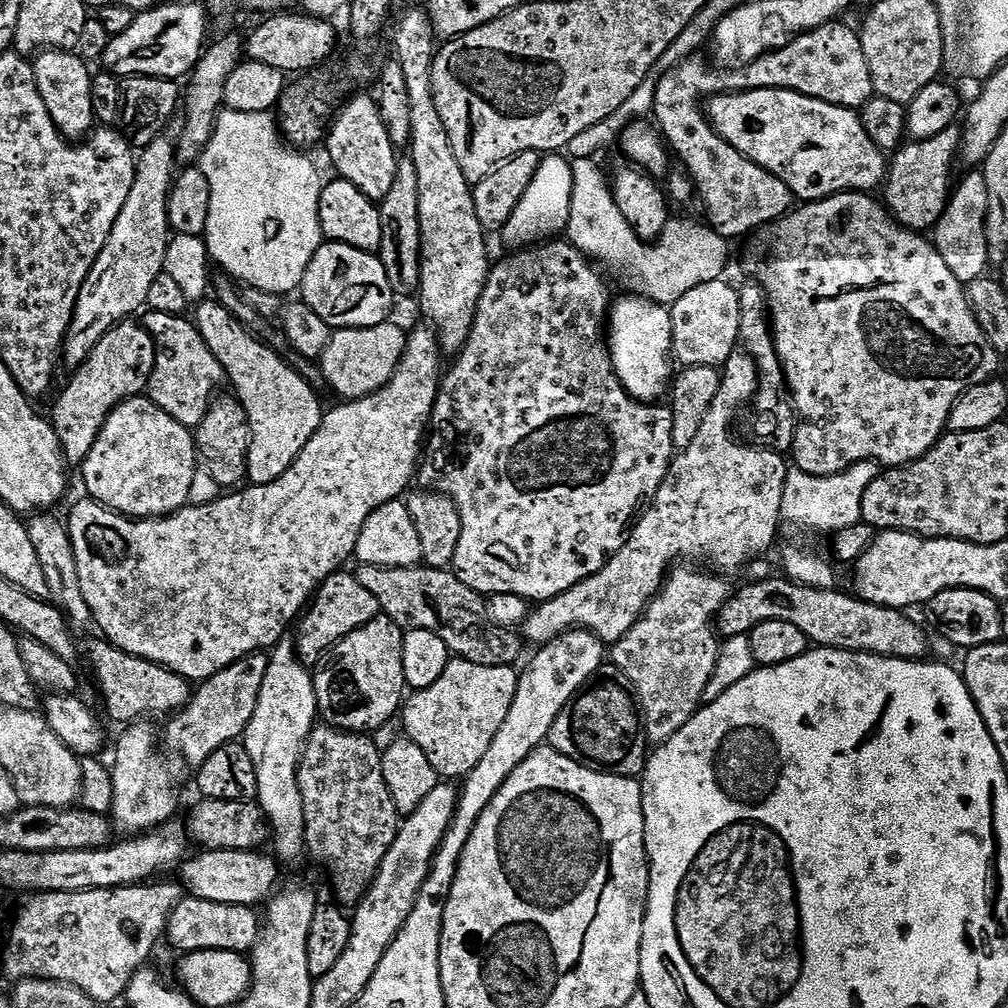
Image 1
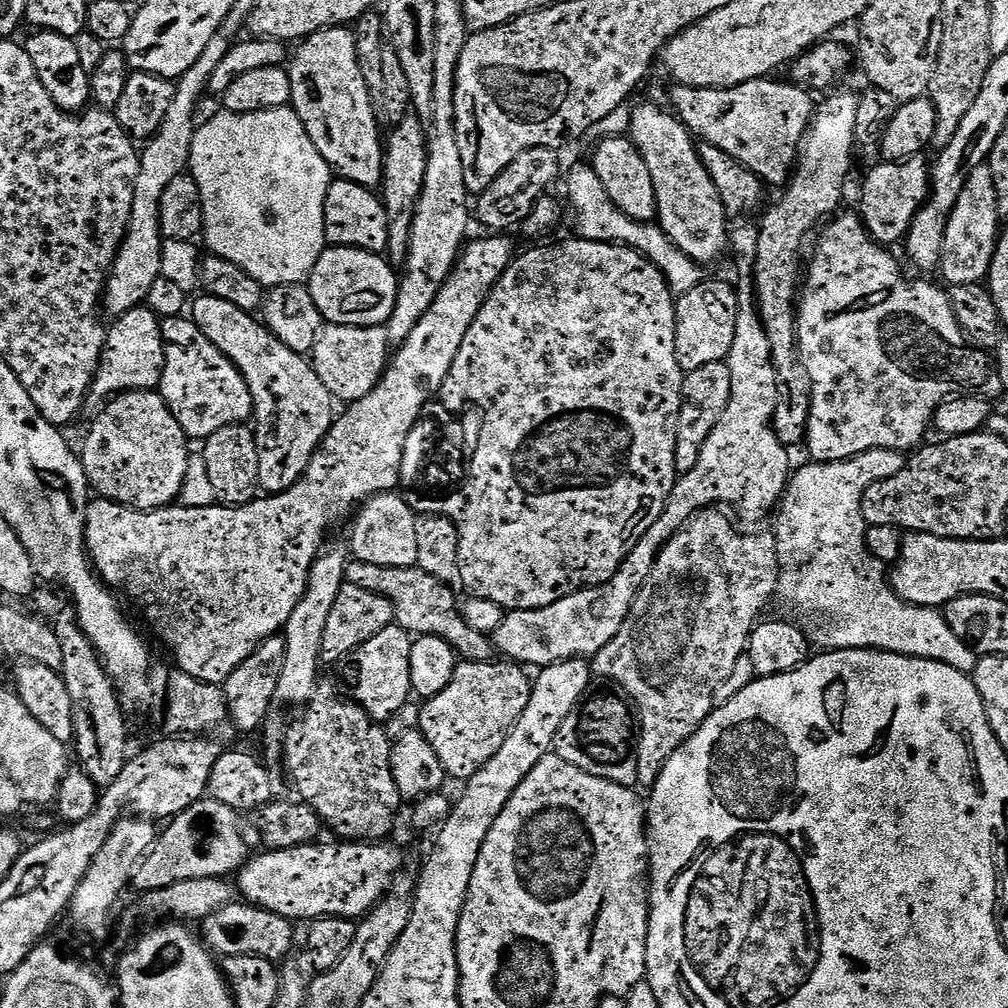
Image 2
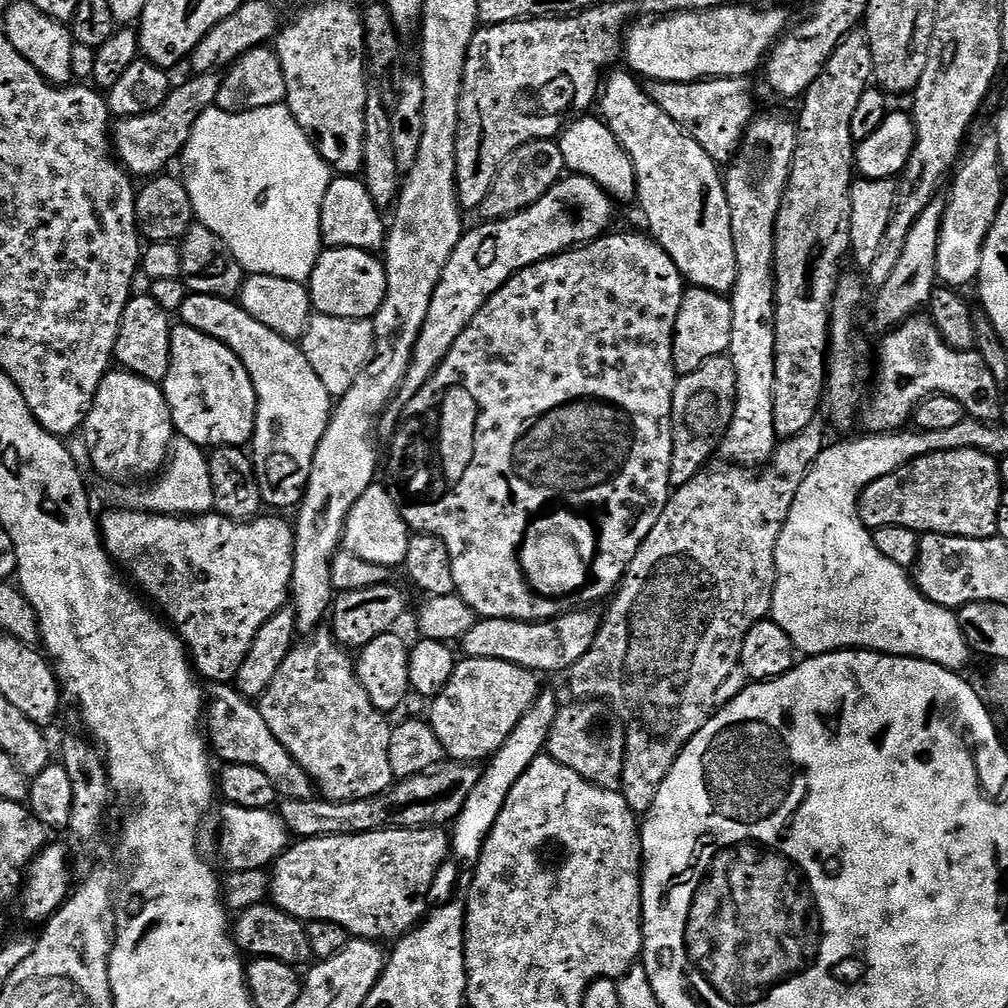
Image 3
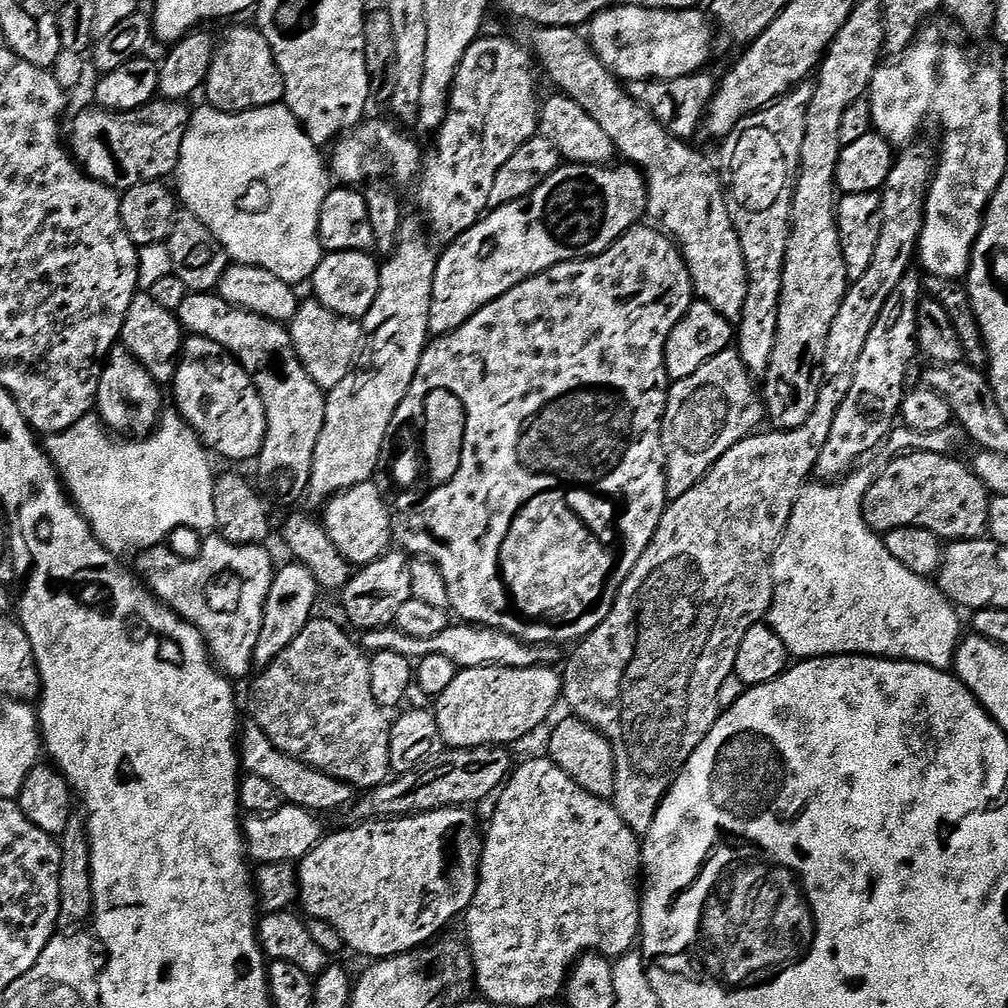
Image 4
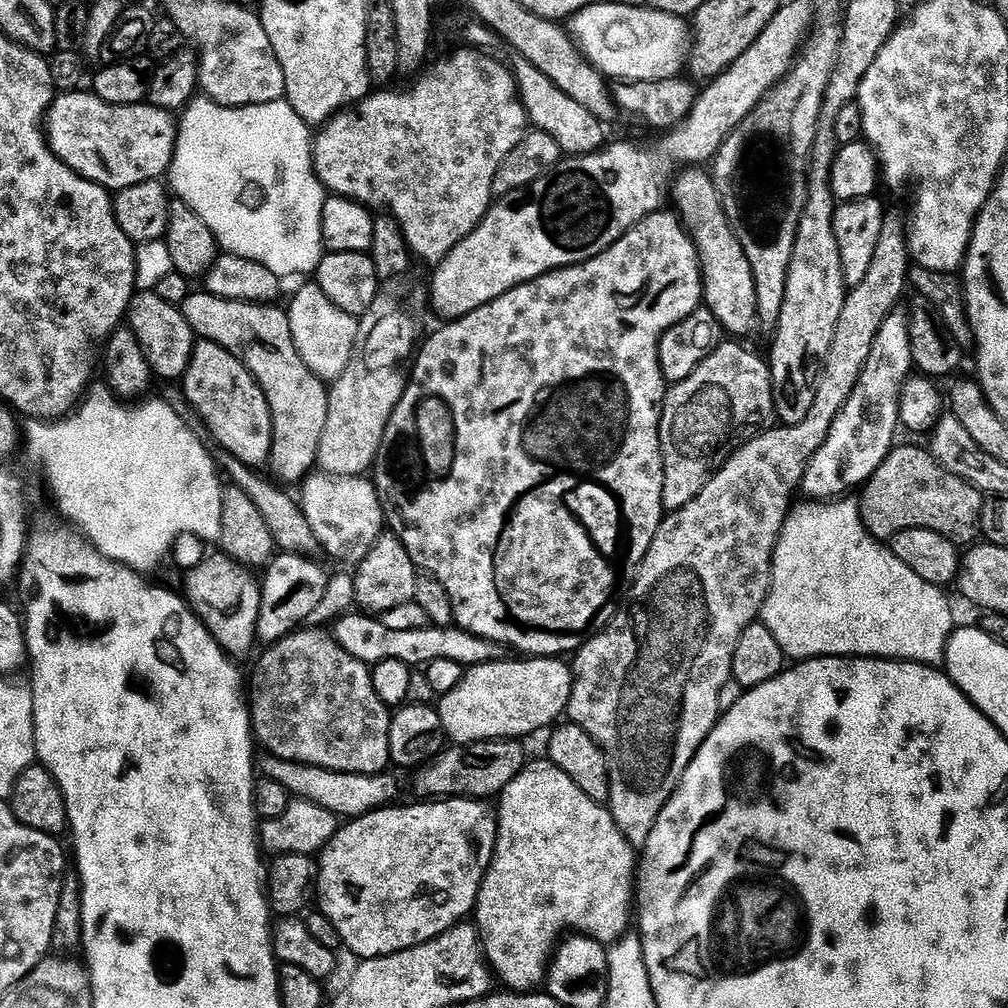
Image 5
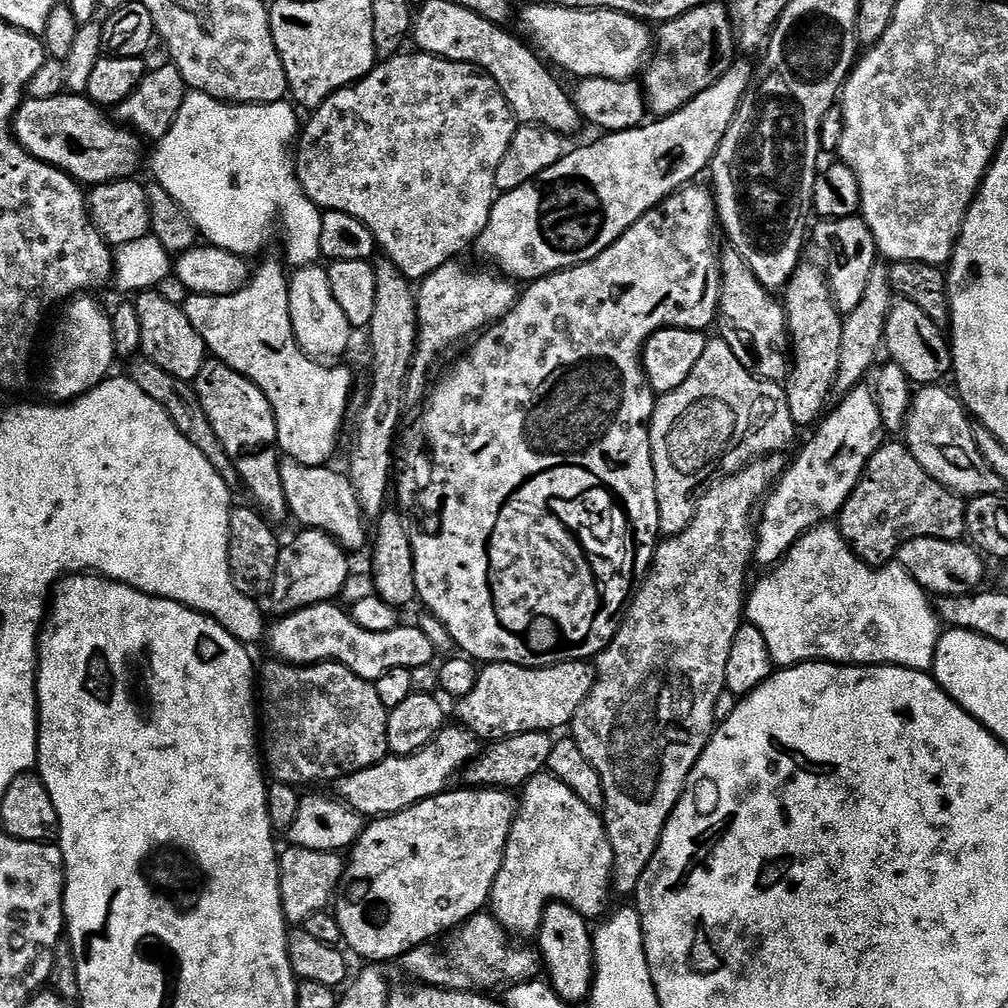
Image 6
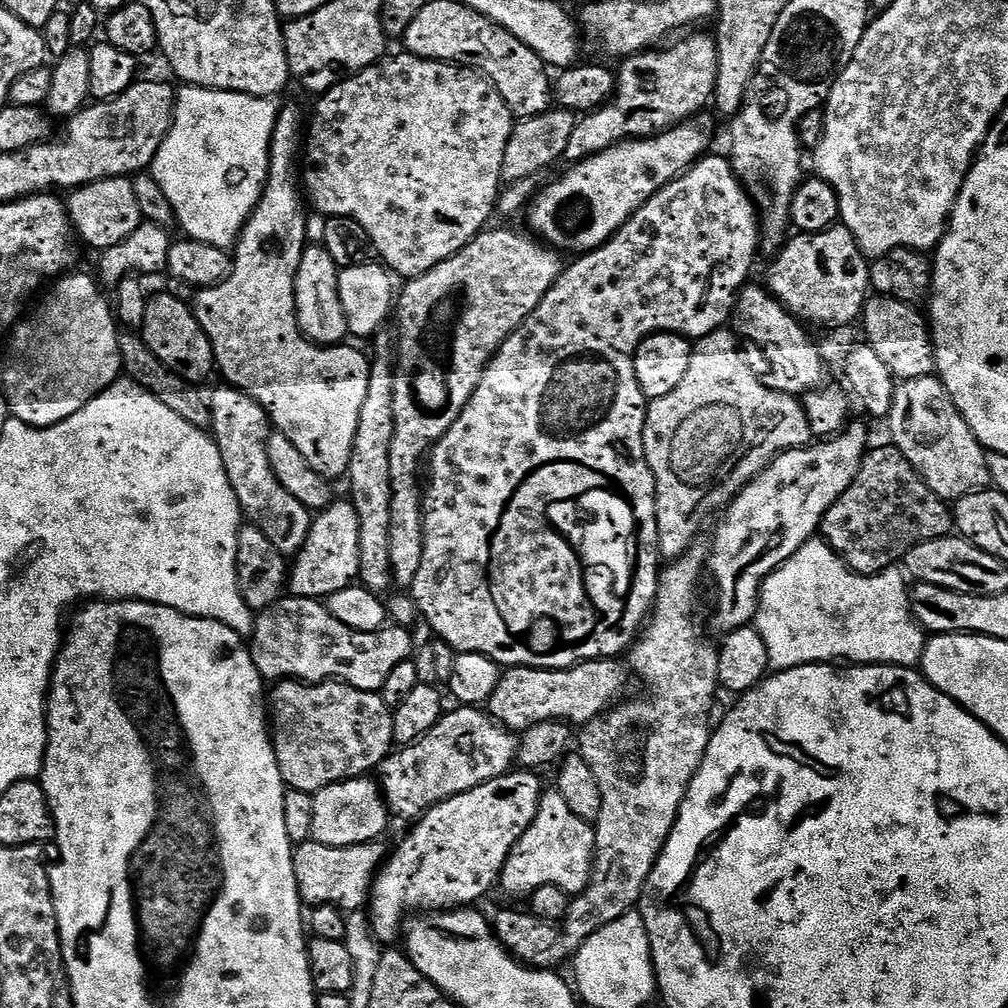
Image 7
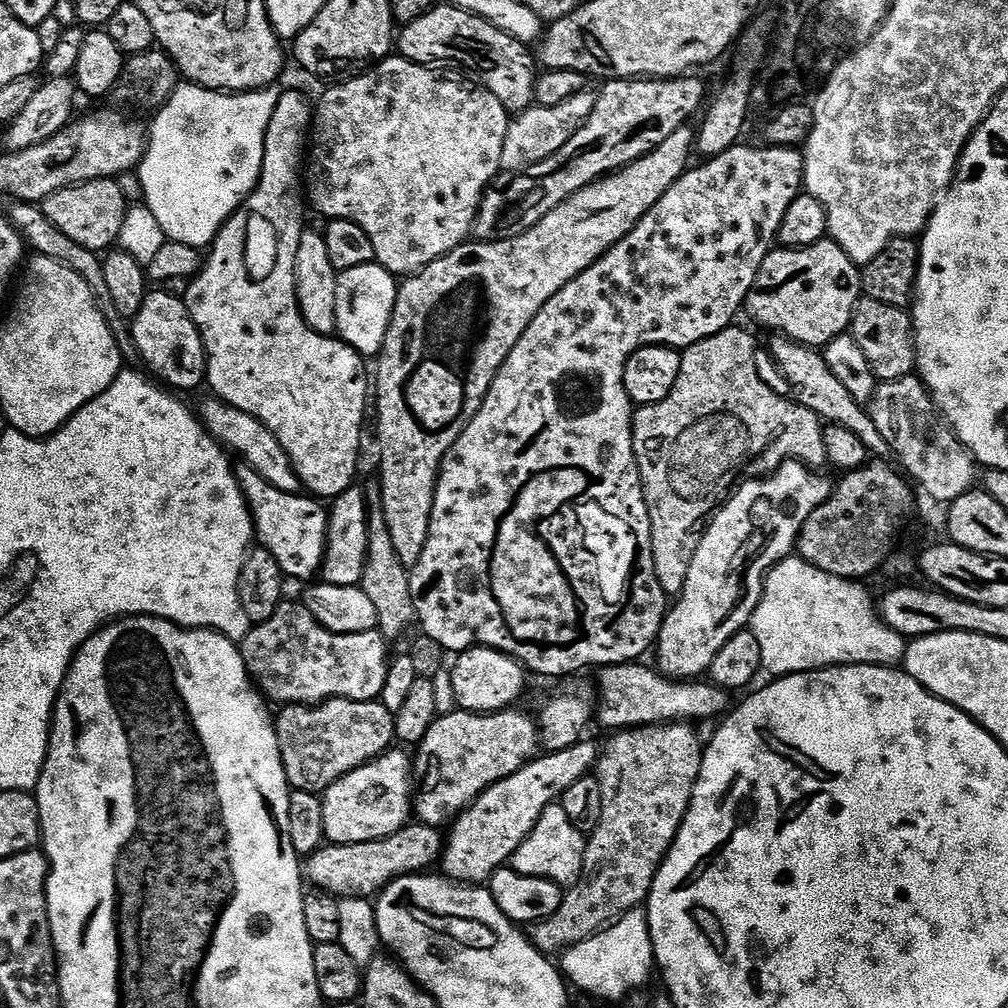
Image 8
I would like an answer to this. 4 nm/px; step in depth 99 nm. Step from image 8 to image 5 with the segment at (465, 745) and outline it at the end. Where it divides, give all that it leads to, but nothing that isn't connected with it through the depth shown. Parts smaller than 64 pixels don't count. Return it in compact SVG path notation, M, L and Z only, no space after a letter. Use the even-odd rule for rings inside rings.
M268 756L263 761L262 772L267 779L274 782L282 782L286 790L297 800L314 802L330 810L338 818L355 818L365 816L367 812L373 812L379 808L387 808L392 800L400 792L400 784L389 774L350 774L338 770L326 770L322 766L310 766L299 764L289 760L279 760L276 756Z

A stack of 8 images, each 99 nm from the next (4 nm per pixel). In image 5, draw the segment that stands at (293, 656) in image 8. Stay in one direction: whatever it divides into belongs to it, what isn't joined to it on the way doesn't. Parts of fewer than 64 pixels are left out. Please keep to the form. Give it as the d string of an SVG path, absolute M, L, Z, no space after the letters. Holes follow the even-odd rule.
M375 615L344 616L336 624L334 637L337 643L346 650L346 654L354 654L366 665L377 664L383 660L406 662L410 666L426 666L438 658L450 658L450 662L458 662L465 666L489 664L491 660L501 659L501 645L492 644L489 640L478 638L465 632L463 628L433 628L422 630L390 630Z

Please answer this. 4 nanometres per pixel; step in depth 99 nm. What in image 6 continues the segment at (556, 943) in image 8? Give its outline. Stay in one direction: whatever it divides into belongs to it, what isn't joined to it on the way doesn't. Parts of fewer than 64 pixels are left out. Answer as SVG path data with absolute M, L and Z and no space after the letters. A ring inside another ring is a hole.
M773 452L770 456L761 456L753 460L752 463L747 464L741 472L736 472L732 476L717 480L708 489L708 492L700 500L700 505L690 522L690 526L686 526L686 530L682 530L682 534L661 539L657 543L656 553L652 555L652 570L649 572L647 580L638 590L638 594L626 614L618 634L614 634L610 646L606 646L606 650L595 657L596 681L586 698L586 702L582 702L582 706L574 714L570 725L570 736L571 739L575 740L578 750L582 750L582 754L586 754L586 758L590 758L594 770L598 770L598 774L602 778L602 786L606 794L606 802L602 809L602 819L604 828L610 838L610 846L616 855L614 866L612 867L612 886L619 895L621 892L622 895L631 897L635 893L646 866L650 866L650 858L654 858L654 854L658 850L666 822L670 818L670 814L678 806L680 795L682 795L684 787L688 784L690 774L694 770L696 763L700 761L700 755L704 752L704 747L711 740L712 733L717 727L718 715L716 716L716 707L720 704L720 695L725 695L726 692L724 687L726 682L726 661L730 658L730 646L734 646L734 634L738 634L740 625L746 616L746 593L750 588L750 580L748 584L748 567L753 567L758 539L758 520L756 515L758 509L768 499L769 492L772 491L781 474L787 470L790 460L789 457L786 457L787 455L784 452ZM481 910L465 920L455 929L448 948L432 948L431 943L412 948L404 957L402 965L421 985L429 988L447 988L449 992L480 992L530 984L542 972L542 957L535 947L527 948L527 943L517 942L491 911Z

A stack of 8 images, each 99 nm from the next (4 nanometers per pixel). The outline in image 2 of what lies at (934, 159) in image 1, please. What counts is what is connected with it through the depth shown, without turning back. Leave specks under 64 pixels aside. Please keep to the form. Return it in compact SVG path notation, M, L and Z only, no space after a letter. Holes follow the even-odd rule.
M919 155L908 160L884 160L865 174L864 185L860 188L858 215L877 244L899 245L907 237L918 210L928 200L932 173L929 161L924 159L923 155Z

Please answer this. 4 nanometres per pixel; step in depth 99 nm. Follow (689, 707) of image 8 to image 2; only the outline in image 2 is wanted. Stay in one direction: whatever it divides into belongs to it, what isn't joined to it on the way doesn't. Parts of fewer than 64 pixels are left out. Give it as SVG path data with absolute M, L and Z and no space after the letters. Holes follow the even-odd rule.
M460 662L446 688L423 701L418 730L434 746L438 762L442 762L451 779L453 776L459 782L467 782L498 754L532 693L530 676L524 672L527 671L515 662Z

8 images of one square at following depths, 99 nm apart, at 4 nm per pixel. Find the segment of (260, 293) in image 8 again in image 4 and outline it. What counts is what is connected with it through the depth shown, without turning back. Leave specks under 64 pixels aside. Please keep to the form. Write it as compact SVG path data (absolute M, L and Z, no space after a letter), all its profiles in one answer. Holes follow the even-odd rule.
M218 294L185 295L178 307L185 333L218 342L250 374L266 410L266 438L258 457L259 483L284 500L296 500L308 491L314 462L314 446L324 425L325 393L310 378L292 345L292 333L283 324L227 304Z

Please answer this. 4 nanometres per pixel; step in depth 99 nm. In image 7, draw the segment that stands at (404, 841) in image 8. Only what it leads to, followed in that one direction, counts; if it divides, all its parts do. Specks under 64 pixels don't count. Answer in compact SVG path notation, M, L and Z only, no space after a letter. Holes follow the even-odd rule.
M313 839L295 845L292 861L301 901L308 906L333 904L345 914L361 911L372 895L372 884L386 860L382 845L373 842L358 846L322 846Z

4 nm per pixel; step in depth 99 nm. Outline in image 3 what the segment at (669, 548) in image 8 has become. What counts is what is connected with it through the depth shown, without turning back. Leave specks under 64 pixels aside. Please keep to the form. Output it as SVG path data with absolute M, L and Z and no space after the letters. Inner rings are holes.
M725 354L715 356L710 362L706 362L698 370L690 374L680 376L674 390L674 402L672 403L672 441L674 442L674 454L670 462L670 482L673 489L680 488L686 482L690 482L705 467L704 464L713 455L717 455L722 438L732 421L734 406L736 405L736 375L732 359Z

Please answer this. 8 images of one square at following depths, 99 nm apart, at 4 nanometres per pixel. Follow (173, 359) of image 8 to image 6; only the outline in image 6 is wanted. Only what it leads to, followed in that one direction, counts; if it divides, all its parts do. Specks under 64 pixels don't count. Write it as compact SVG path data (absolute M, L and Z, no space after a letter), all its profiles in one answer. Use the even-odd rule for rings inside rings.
M142 291L135 297L138 310L138 322L142 326L142 342L140 352L153 360L166 374L174 374L174 378L182 378L195 382L206 359L204 340L194 330L190 318L186 318L183 307L179 303L159 296L159 291Z

